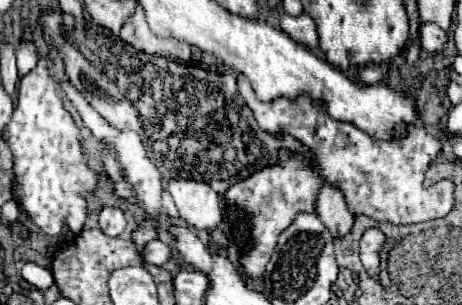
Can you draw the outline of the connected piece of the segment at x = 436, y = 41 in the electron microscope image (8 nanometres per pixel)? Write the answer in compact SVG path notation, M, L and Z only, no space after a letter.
M428 23L428 25L422 27L422 47L424 47L424 51L438 53L438 51L442 51L444 43L446 43L446 31L444 29L440 29L434 23Z

